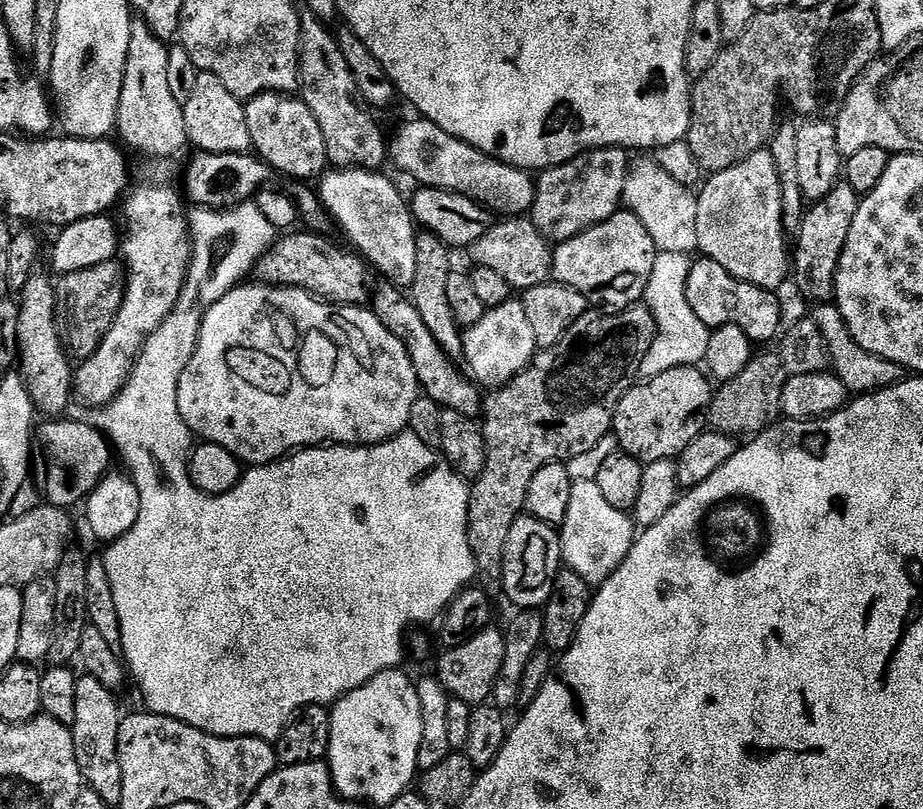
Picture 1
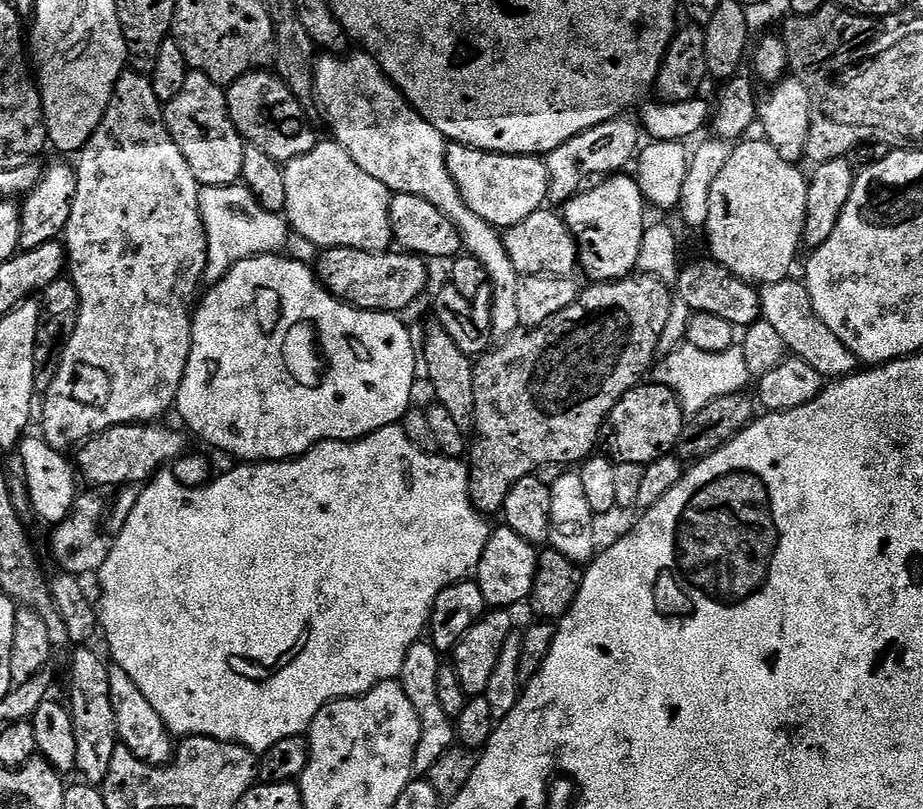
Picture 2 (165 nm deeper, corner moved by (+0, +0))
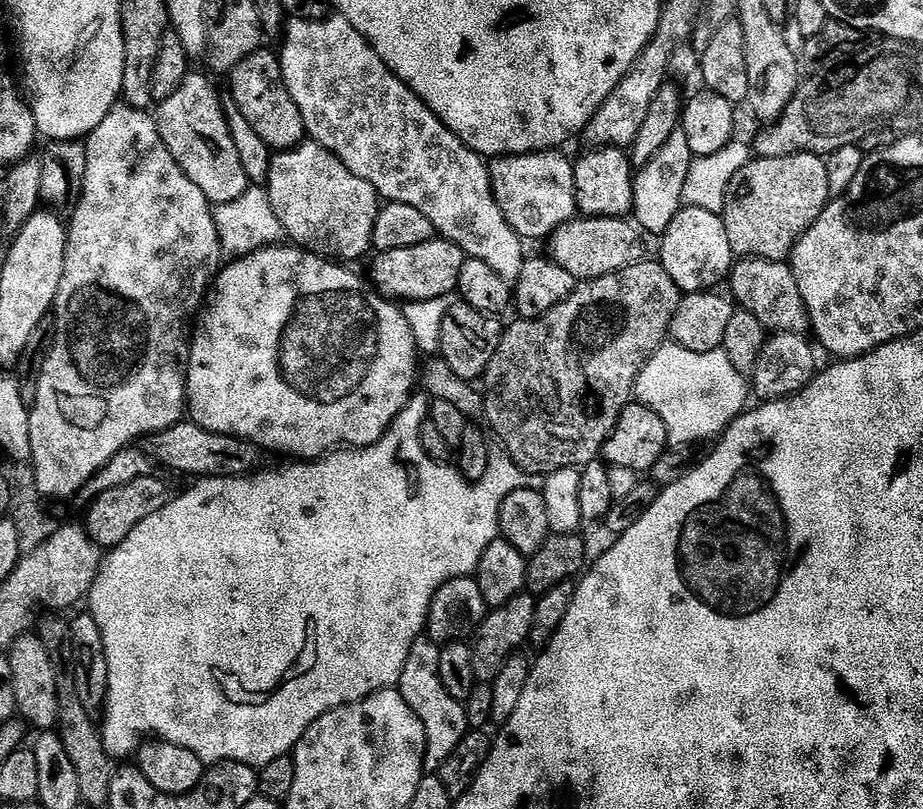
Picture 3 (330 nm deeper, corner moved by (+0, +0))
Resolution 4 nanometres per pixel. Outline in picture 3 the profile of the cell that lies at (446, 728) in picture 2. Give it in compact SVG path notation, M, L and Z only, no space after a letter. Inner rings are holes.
M421 638L414 642L410 654L406 654L406 666L402 666L398 691L418 714L418 722L422 722L424 731L424 770L428 774L439 773L440 767L458 750L458 742L468 735L470 729L467 722L467 710L461 701L450 698L446 694L446 686L442 686L442 678L438 678L438 654L441 645L433 644L427 638Z

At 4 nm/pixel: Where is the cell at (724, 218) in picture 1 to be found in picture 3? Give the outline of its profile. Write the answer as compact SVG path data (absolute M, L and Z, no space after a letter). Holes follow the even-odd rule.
M806 150L782 158L753 158L728 188L722 217L736 258L787 261L792 249L828 207L826 163Z

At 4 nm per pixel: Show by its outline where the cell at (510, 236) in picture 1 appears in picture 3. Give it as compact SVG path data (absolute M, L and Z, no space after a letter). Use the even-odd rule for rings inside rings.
M618 216L570 219L551 232L547 241L547 255L552 263L562 266L562 270L566 270L566 274L573 276L577 282L614 274L628 264L635 264L642 256L640 240L636 237L637 229L631 223L628 225L628 222L627 219Z

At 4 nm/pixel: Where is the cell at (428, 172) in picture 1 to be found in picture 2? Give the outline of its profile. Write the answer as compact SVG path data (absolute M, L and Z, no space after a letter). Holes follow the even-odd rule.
M449 143L446 162L462 194L462 202L466 202L466 206L470 206L478 218L497 230L518 226L518 222L530 218L530 214L545 207L548 200L548 165L540 156L503 156L500 152L483 152L481 148Z

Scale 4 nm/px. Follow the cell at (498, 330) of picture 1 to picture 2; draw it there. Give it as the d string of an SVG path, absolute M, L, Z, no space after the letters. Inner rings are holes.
M371 54L352 55L321 55L321 60L316 64L316 72L314 68L314 92L316 88L317 94L320 95L320 104L324 107L329 122L332 123L333 133L331 132L331 135L337 144L341 144L347 150L350 158L354 158L354 162L358 162L358 166L362 166L362 170L366 170L366 174L378 178L378 182L382 182L382 186L386 186L393 194L401 192L402 194L414 194L418 198L426 198L426 202L438 206L446 214L446 218L450 218L450 222L454 222L454 226L460 229L460 237L464 240L467 255L478 258L478 262L482 262L482 266L486 266L488 271L491 292L493 291L492 304L490 303L493 337L507 338L513 335L521 327L518 318L518 286L522 277L514 270L514 262L510 262L510 258L506 254L503 235L491 224L478 218L478 214L474 214L474 210L470 210L470 206L466 206L466 202L462 202L462 194L458 190L446 162L448 144L444 135L434 126L430 126L430 122L426 122L426 118L422 118L422 114L416 112L407 98L400 93L400 89L380 69L375 56Z

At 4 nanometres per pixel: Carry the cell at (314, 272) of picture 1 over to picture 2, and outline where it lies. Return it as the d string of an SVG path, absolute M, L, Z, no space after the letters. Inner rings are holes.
M325 248L319 255L320 261L314 264L314 271L320 283L336 299L352 305L353 308L363 308L365 312L404 314L404 311L423 294L424 287L428 284L429 265L411 252L367 252L353 248Z

